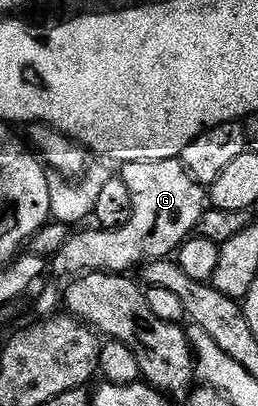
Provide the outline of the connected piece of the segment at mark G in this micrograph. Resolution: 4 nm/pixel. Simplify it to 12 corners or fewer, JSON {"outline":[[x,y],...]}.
{"outline":[[180,158],[126,163],[133,212],[70,234],[57,271],[129,273],[197,230],[207,191]]}

